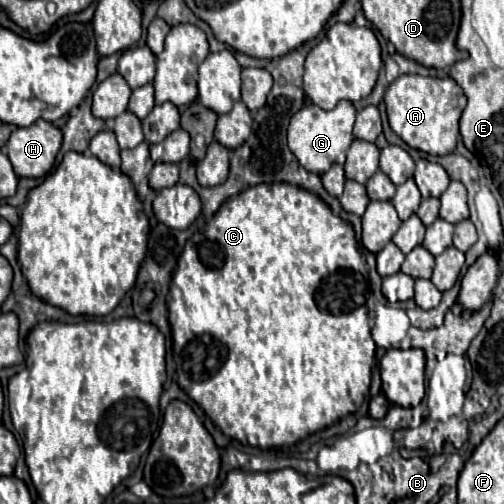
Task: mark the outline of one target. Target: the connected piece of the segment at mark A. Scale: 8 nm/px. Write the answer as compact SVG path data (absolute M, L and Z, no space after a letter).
M402 74L398 76L384 94L386 114L390 128L414 150L422 150L430 156L444 156L456 148L458 142L458 122L466 106L466 96L462 88L450 76L420 76Z

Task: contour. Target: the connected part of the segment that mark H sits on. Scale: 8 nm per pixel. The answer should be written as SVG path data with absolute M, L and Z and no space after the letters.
M36 120L28 128L16 128L8 142L6 154L18 176L42 178L46 176L56 160L62 144L62 132L46 120Z

